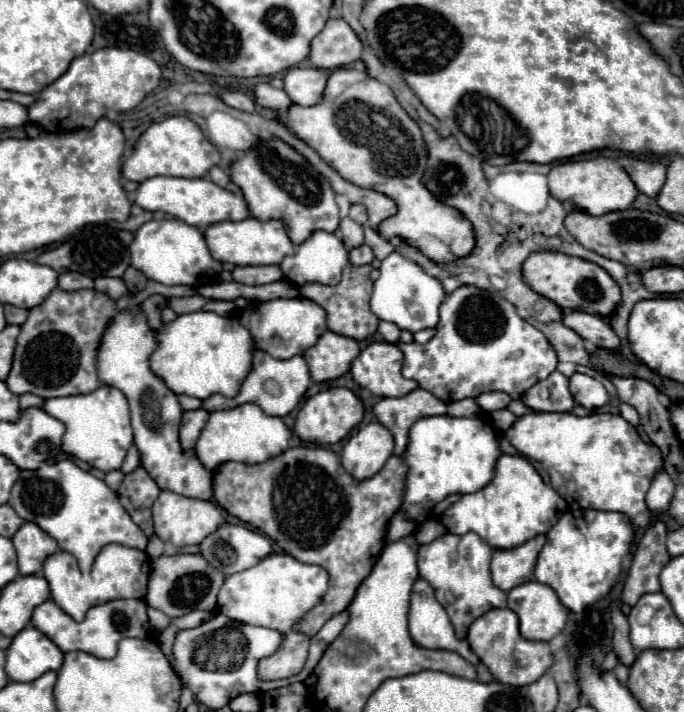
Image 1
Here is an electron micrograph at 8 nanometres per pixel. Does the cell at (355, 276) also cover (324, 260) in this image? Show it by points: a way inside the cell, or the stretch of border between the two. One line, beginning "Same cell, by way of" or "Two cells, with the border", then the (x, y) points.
Two cells, with the border (298, 286), (304, 285), (305, 283), (322, 283), (323, 285), (337, 285), (337, 283), (341, 280), (343, 269), (350, 262)

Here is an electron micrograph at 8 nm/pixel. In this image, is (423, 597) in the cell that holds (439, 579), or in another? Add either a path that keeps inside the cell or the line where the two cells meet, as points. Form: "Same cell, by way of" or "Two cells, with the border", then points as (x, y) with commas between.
Two cells, with the border (419, 578), (428, 581), (429, 585), (433, 588), (434, 596), (445, 608), (451, 620), (455, 635), (459, 639), (466, 639)

